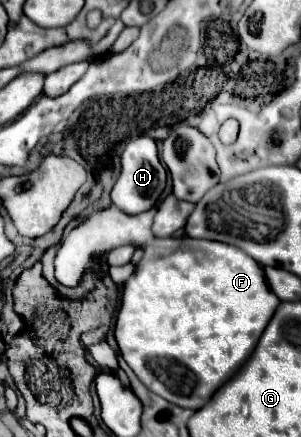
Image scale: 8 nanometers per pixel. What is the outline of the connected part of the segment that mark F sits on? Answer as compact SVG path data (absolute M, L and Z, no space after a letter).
M182 236L182 238L154 238L144 248L144 258L138 262L134 274L124 284L122 304L120 304L120 310L118 310L118 316L116 316L116 342L118 342L118 348L120 348L120 352L122 352L124 360L126 360L126 364L136 372L136 376L140 378L140 382L148 390L152 390L154 394L162 396L164 400L168 400L168 402L172 402L172 404L176 404L180 408L198 410L250 358L250 354L254 352L266 324L274 316L278 304L280 304L278 296L274 296L274 292L266 284L264 268L256 260L252 260L246 252L242 252L240 248L224 244L224 242L214 242L214 240L194 240L194 238L188 238L188 236Z

